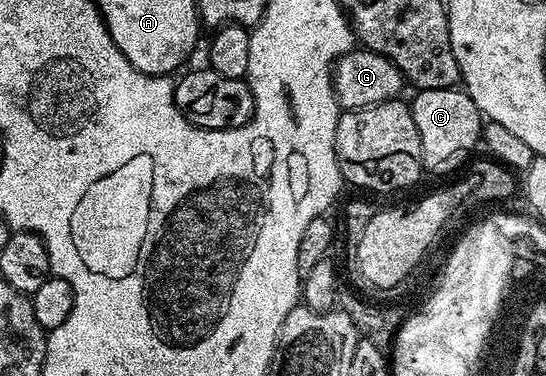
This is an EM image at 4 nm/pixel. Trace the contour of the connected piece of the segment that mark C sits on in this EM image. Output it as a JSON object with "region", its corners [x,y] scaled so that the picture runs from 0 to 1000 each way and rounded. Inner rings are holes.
{"region":[[[773,234],[753,266],[760,346],[767,346],[771,444],[780,460],[828,431],[835,415],[859,404],[885,362],[885,311],[857,245],[835,234]]]}

